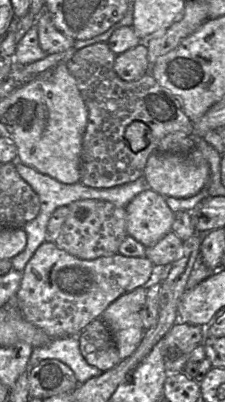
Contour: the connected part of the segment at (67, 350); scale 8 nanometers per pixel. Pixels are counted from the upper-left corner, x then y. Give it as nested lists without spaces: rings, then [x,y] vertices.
[[[77,337],[52,339],[47,345],[34,348],[29,360],[29,367],[33,368],[47,359],[59,360],[66,364],[74,372],[80,384],[103,373],[98,368],[89,365],[84,359]]]

